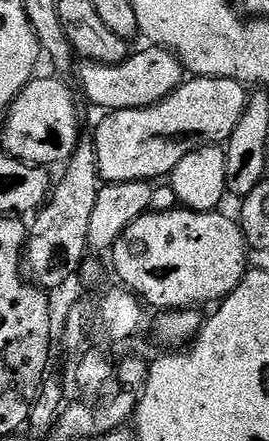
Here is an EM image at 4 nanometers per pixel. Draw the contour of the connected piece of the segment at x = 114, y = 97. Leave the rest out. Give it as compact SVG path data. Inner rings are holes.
M154 46L144 47L144 52L128 55L125 62L121 64L98 64L92 60L80 63L79 84L87 95L87 100L107 112L117 110L129 110L130 108L148 108L157 102L161 102L169 94L176 92L185 83L185 69L183 63L175 57L174 52L168 52L166 48Z

